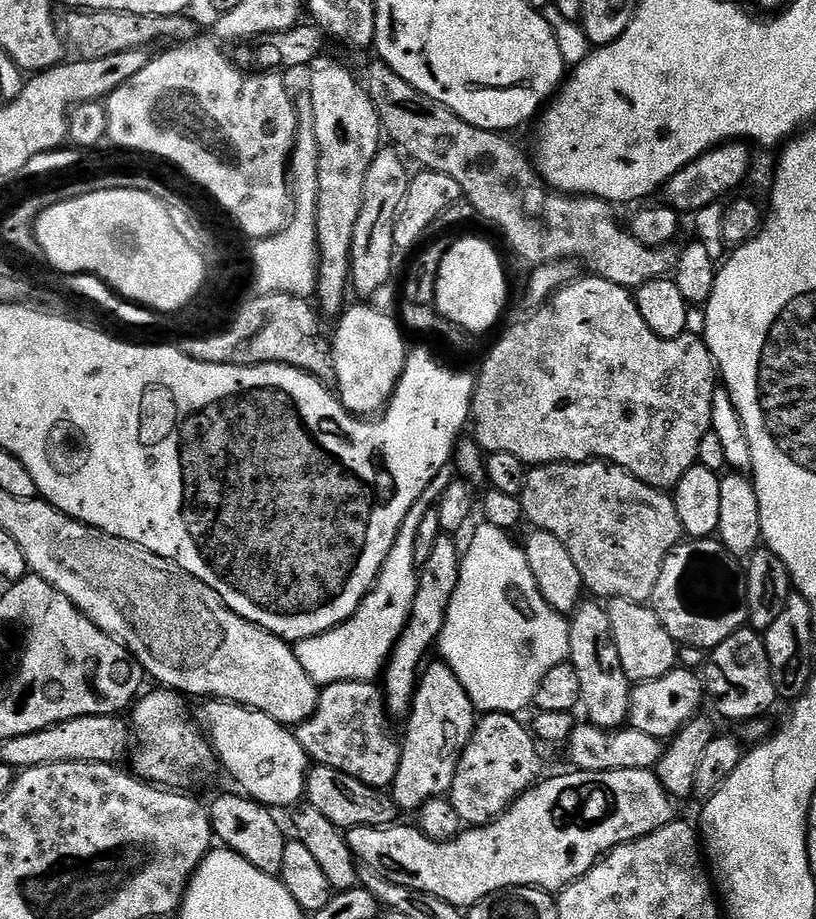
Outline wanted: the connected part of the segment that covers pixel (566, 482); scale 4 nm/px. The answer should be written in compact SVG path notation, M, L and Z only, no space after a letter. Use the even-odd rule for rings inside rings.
M589 460L587 464L537 464L529 471L519 498L524 507L524 520L532 523L533 529L554 534L570 550L570 558L574 558L574 566L582 574L585 589L593 597L608 602L629 600L648 604L654 586L658 586L658 574L662 574L666 554L685 539L675 499L667 491L651 488L626 469L602 460Z

